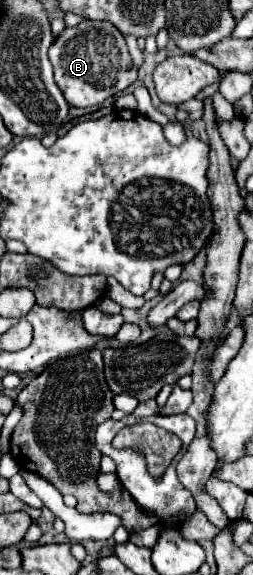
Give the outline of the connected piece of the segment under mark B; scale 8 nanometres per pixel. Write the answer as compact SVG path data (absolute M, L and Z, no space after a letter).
M83 20L75 28L65 28L49 48L49 60L55 68L55 82L69 106L87 108L105 98L123 92L137 78L123 34L109 22Z

